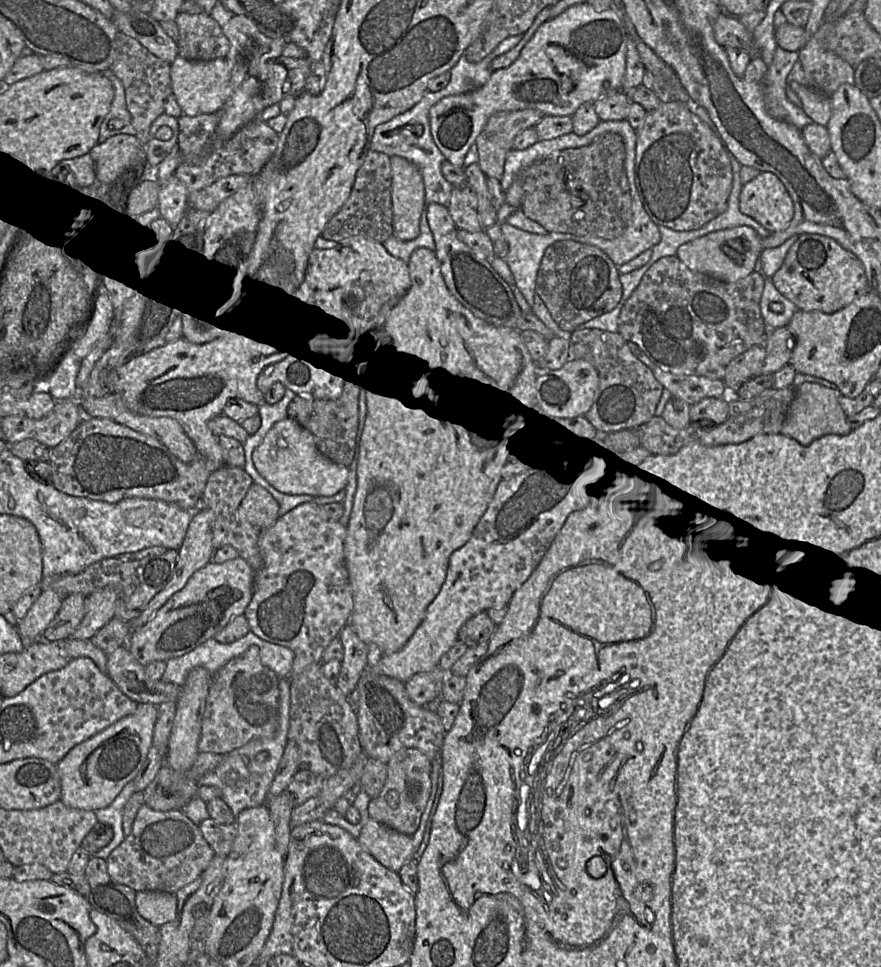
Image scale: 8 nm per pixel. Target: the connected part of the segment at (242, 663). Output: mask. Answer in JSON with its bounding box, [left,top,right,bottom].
[198,646,279,754]

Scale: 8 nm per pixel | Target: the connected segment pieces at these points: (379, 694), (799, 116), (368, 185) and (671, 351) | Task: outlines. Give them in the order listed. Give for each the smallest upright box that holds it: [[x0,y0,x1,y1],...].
[[347,667,446,763],[761,47,814,130],[319,149,393,243],[618,256,770,380]]

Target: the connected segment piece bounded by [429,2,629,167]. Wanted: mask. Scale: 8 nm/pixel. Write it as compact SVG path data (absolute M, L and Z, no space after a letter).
M588 2L574 4L564 12L542 23L509 66L494 70L488 81L472 91L440 99L429 110L432 138L445 160L464 167L465 157L475 145L488 119L501 111L539 110L543 115L572 116L583 103L621 90L626 68L628 33L621 17L612 9L596 10Z

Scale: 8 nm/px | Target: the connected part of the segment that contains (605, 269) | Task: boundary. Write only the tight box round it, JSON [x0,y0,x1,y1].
[535,240,622,333]

